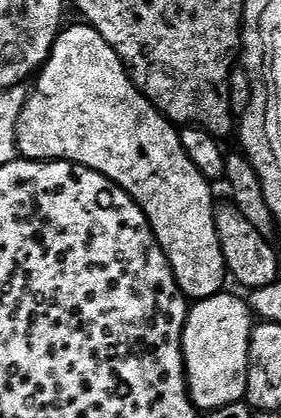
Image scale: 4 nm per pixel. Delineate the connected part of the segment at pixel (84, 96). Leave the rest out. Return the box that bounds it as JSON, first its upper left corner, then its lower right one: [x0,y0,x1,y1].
[16,25,226,301]

